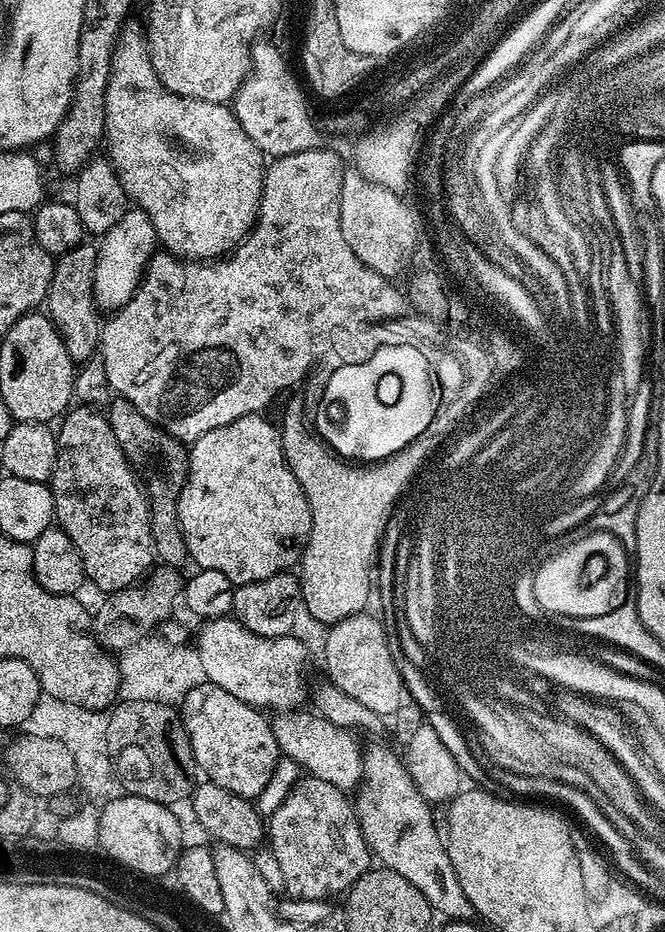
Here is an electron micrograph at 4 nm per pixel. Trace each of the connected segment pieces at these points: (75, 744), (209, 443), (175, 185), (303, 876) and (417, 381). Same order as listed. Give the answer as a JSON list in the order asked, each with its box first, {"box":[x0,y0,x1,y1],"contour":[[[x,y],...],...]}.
[{"box":[26,695,123,802],"contour":[[[41,695],[34,706],[34,714],[30,714],[26,732],[30,736],[54,738],[62,742],[66,750],[70,750],[76,763],[77,787],[88,797],[107,802],[123,793],[123,788],[115,777],[115,768],[109,754],[108,724],[103,711],[79,707],[53,696]]]},{"box":[178,414,312,586],"contour":[[[257,414],[254,416],[243,416],[234,422],[226,422],[226,426],[218,426],[218,430],[210,430],[202,434],[196,440],[191,441],[188,453],[188,475],[184,477],[184,485],[178,498],[178,522],[182,526],[182,534],[186,538],[186,550],[188,558],[197,569],[218,570],[226,574],[234,586],[249,584],[250,582],[262,582],[262,578],[270,578],[279,572],[287,572],[299,565],[300,557],[304,555],[304,548],[308,544],[308,535],[312,519],[310,518],[310,506],[308,499],[304,497],[302,486],[298,478],[288,469],[284,463],[284,447],[280,441],[280,428],[272,425],[267,420],[267,415]]]},{"box":[104,23,266,262],"contour":[[[125,23],[112,48],[112,69],[104,94],[106,159],[116,172],[124,192],[135,207],[149,216],[163,251],[181,260],[207,262],[223,258],[252,231],[264,181],[266,157],[242,130],[228,104],[211,104],[167,92],[148,54],[145,33],[136,24]]]},{"box":[266,775,370,900],"contour":[[[305,775],[289,791],[284,802],[266,820],[266,840],[272,843],[272,856],[280,871],[280,880],[289,897],[325,900],[347,893],[352,884],[370,867],[370,849],[363,838],[353,801],[338,786],[322,782],[322,778]]]},{"box":[314,343,432,462],"contour":[[[386,343],[386,350],[379,355],[369,355],[361,364],[347,362],[333,367],[324,389],[320,392],[320,405],[316,408],[314,428],[321,440],[341,458],[352,462],[377,462],[387,459],[402,450],[414,438],[426,430],[428,416],[431,416],[432,391],[428,387],[428,374],[424,357],[420,351],[409,348],[395,348]]]}]

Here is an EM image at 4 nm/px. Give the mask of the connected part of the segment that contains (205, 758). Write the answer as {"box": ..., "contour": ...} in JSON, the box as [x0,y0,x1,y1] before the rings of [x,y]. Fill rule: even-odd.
{"box":[182,682,282,801],"contour":[[[196,682],[183,698],[182,719],[186,734],[190,738],[197,769],[203,775],[205,772],[208,775],[205,777],[222,790],[230,790],[244,800],[255,801],[256,797],[262,794],[262,790],[266,789],[275,764],[282,755],[278,742],[274,738],[269,717],[261,709],[251,708],[246,702],[234,698],[234,694],[226,694],[226,690],[218,686],[207,682]]]}

